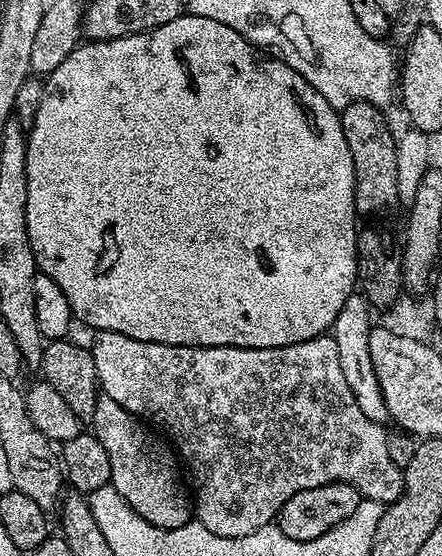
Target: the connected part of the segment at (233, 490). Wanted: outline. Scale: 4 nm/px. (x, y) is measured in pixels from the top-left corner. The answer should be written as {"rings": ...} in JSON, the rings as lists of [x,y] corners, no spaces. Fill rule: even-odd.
{"rings":[[[100,331],[93,337],[94,344],[89,344],[88,350],[96,365],[101,394],[112,397],[116,405],[124,405],[124,409],[128,409],[128,413],[132,413],[135,419],[145,421],[169,440],[188,472],[188,483],[192,488],[193,514],[197,522],[202,523],[204,529],[208,529],[208,533],[233,539],[256,533],[256,529],[269,527],[277,520],[278,510],[284,505],[284,501],[288,501],[304,489],[316,489],[329,483],[352,485],[361,493],[363,499],[371,499],[383,505],[395,503],[401,497],[403,468],[398,467],[396,461],[392,461],[392,457],[388,457],[387,428],[364,417],[360,405],[356,405],[356,397],[352,397],[352,389],[348,389],[348,381],[344,381],[344,372],[340,370],[336,341],[329,334],[317,335],[315,339],[287,347],[177,347],[136,341],[132,337],[124,337],[124,333],[115,331]]]}

